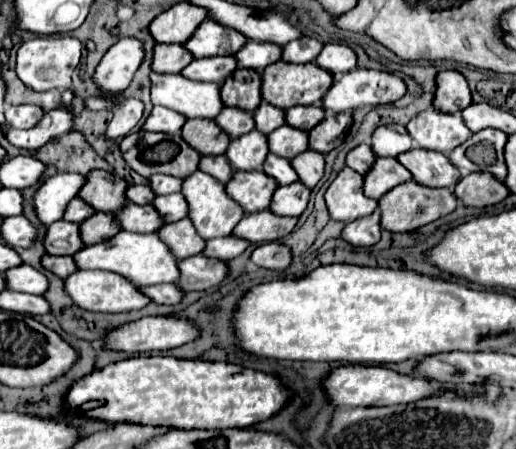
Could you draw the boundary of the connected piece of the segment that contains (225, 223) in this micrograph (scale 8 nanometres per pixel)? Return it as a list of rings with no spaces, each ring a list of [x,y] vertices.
[[[197,170],[189,178],[183,180],[181,192],[189,204],[189,218],[193,220],[197,232],[205,240],[229,236],[233,232],[233,228],[239,224],[239,220],[245,216],[243,208],[239,208],[239,204],[235,204],[235,200],[231,200],[231,196],[227,196],[225,184],[219,184],[219,180],[215,180],[213,176],[207,176],[207,172],[203,172],[203,170]]]

